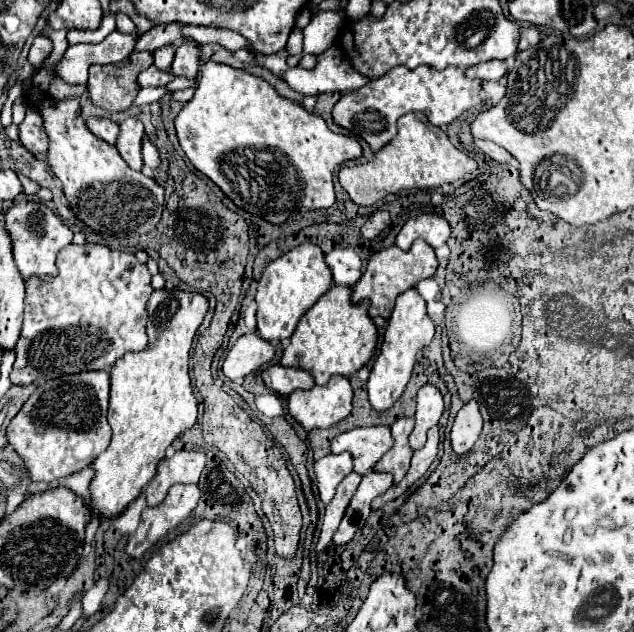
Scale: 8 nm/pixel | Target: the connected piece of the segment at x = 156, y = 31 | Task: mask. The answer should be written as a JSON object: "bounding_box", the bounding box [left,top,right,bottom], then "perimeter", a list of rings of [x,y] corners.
{"bounding_box":[136,22,188,52],"perimeter":[[[172,22],[172,24],[166,24],[166,26],[156,26],[144,34],[138,36],[136,40],[136,52],[138,50],[148,50],[148,52],[154,52],[156,48],[162,48],[162,46],[180,46],[184,44],[184,40],[188,40],[188,36],[182,34],[182,28],[184,24],[178,24],[178,22]]]}

